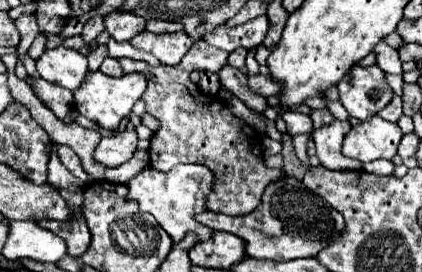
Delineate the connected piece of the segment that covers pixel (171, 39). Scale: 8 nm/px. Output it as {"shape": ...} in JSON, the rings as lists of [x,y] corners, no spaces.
{"shape":[[[143,31],[131,39],[131,45],[153,53],[163,65],[177,65],[191,49],[193,41],[185,31],[179,33],[149,33]]]}

